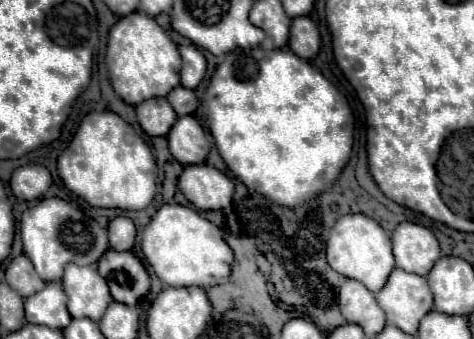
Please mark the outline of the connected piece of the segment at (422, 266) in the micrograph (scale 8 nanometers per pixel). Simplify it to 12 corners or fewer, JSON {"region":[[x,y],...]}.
{"region":[[427,227],[393,231],[399,269],[425,277],[441,257]]}

